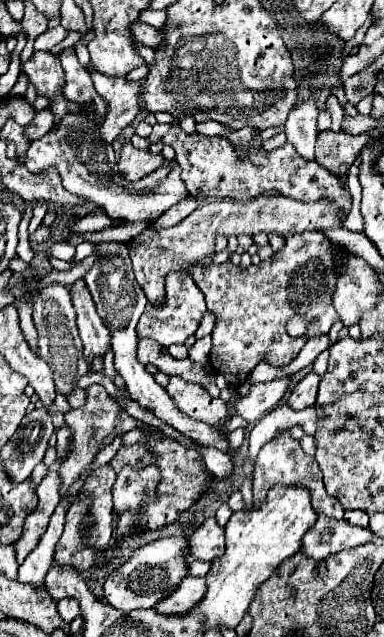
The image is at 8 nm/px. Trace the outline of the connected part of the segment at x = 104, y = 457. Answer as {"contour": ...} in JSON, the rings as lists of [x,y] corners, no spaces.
{"contour":[[[119,434],[114,439],[114,443],[112,445],[108,445],[108,447],[104,447],[98,455],[96,455],[96,459],[94,459],[94,463],[90,463],[90,471],[94,471],[94,467],[102,467],[102,465],[106,465],[106,463],[110,463],[110,459],[116,455],[116,451],[118,451],[122,446],[121,437],[123,434]]]}

